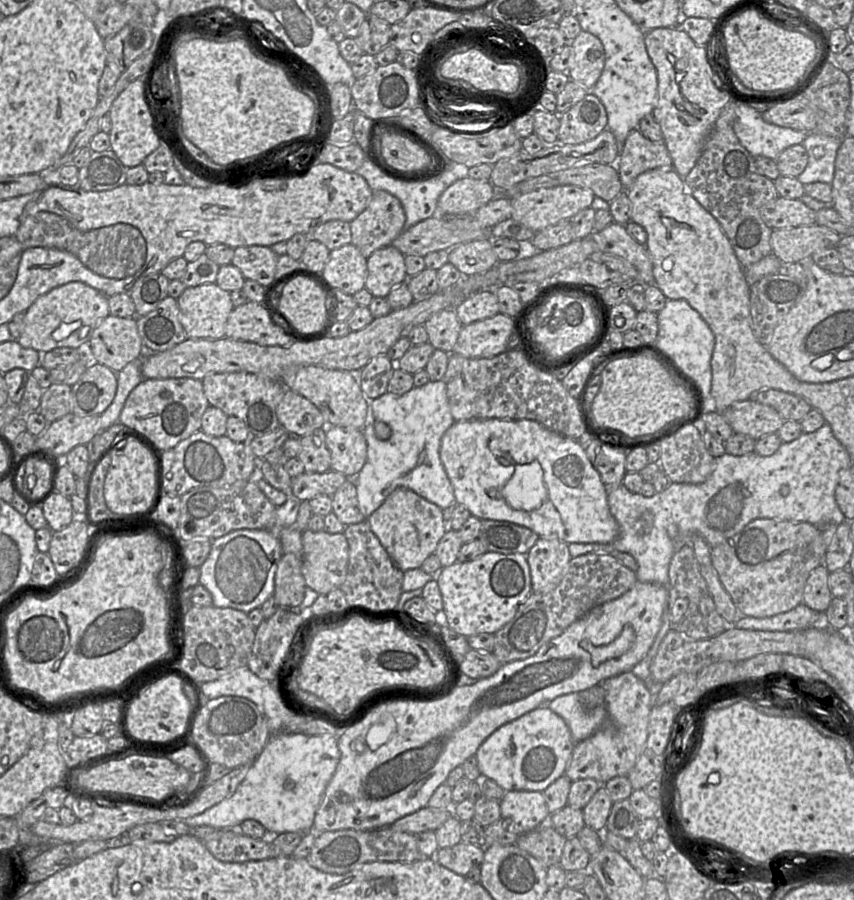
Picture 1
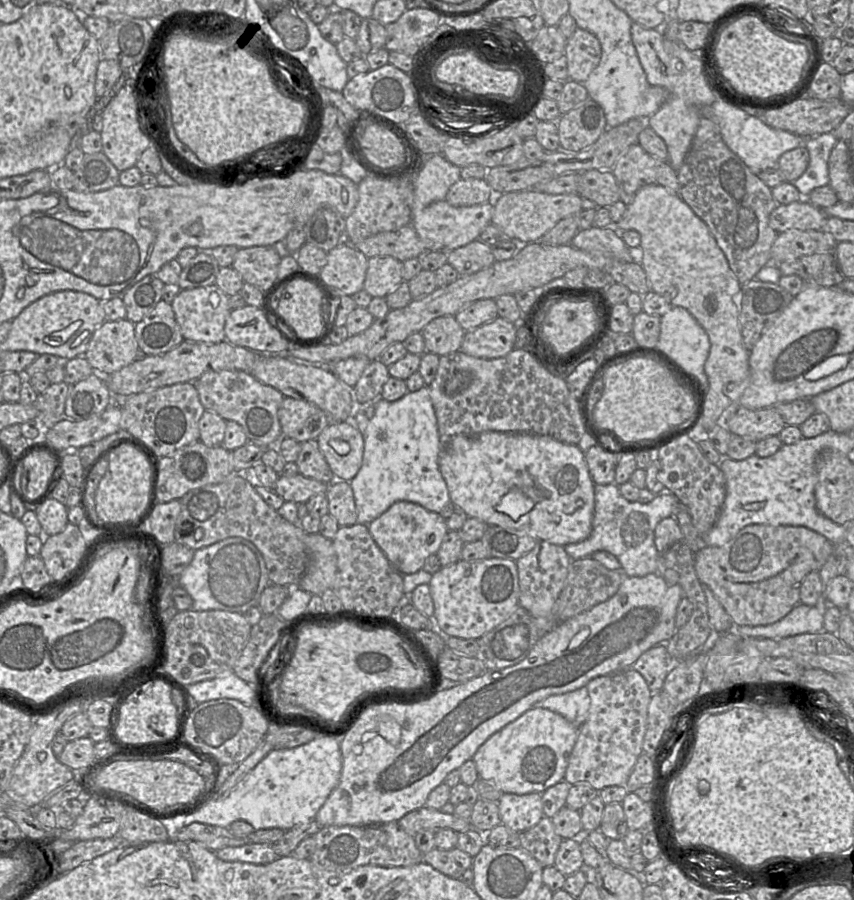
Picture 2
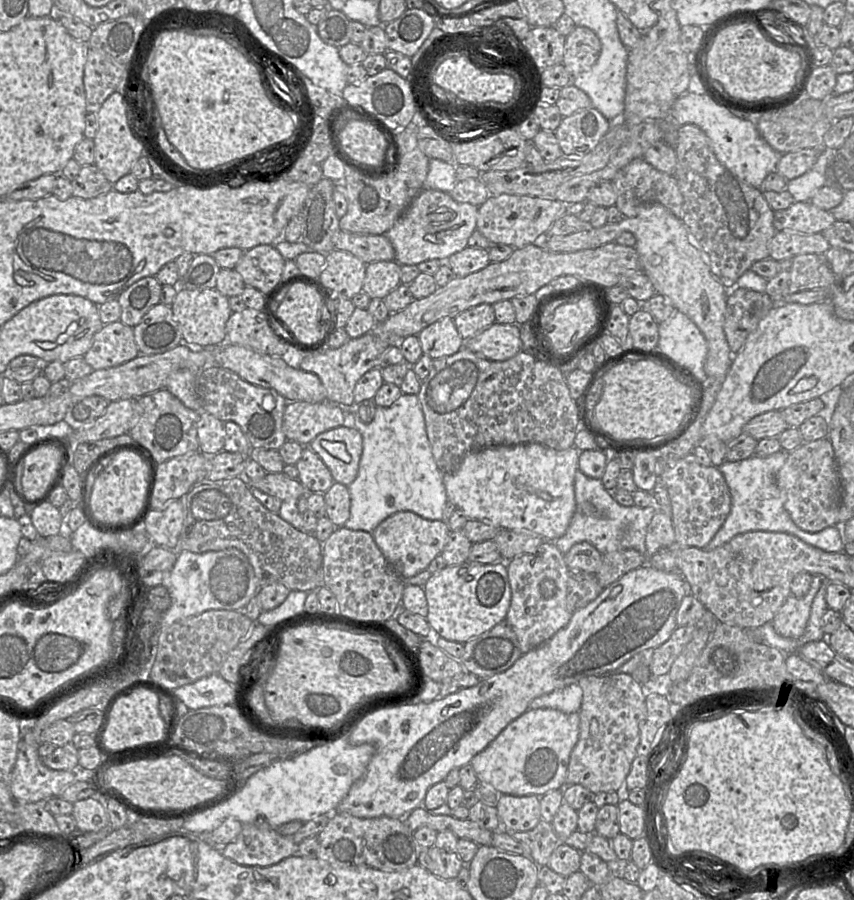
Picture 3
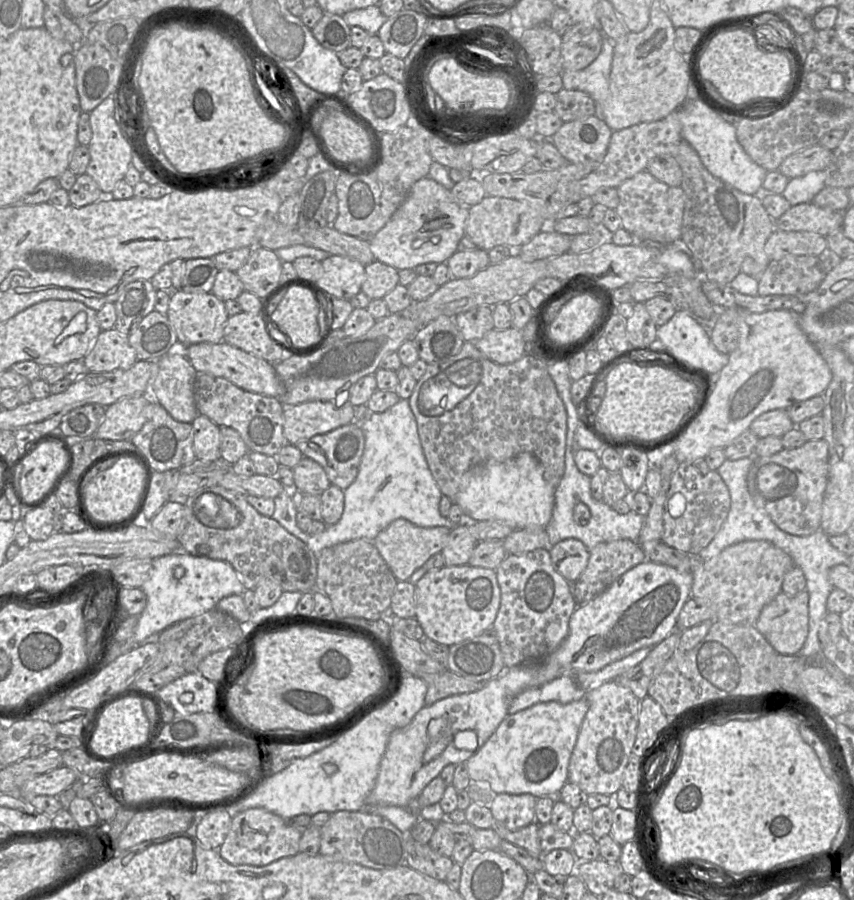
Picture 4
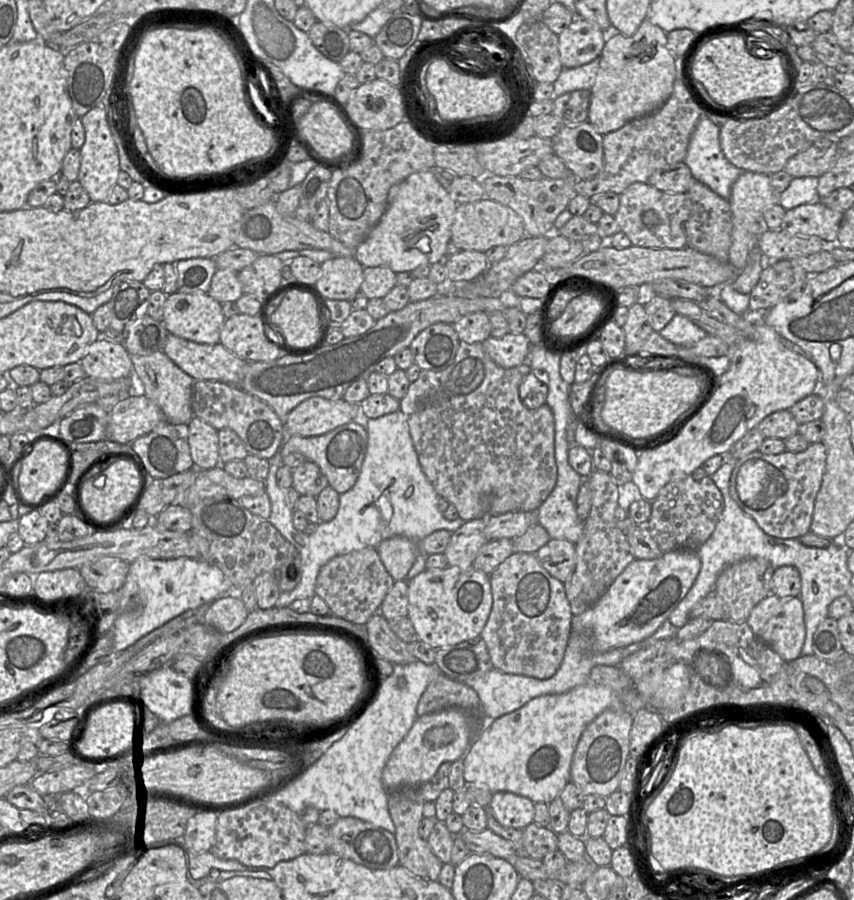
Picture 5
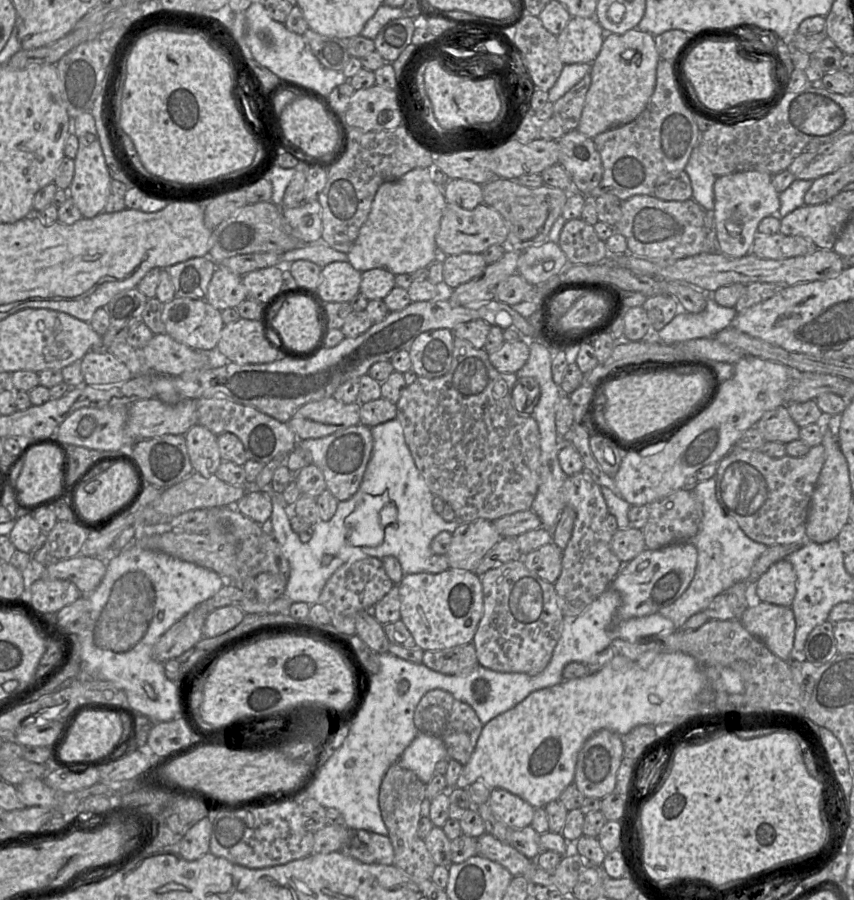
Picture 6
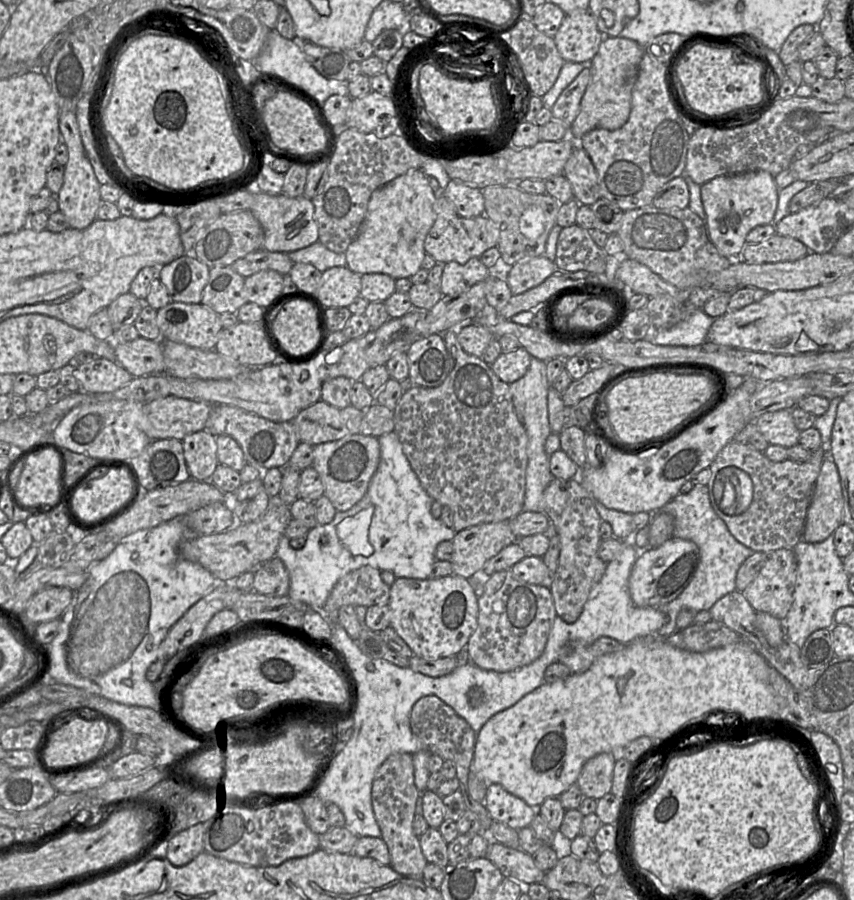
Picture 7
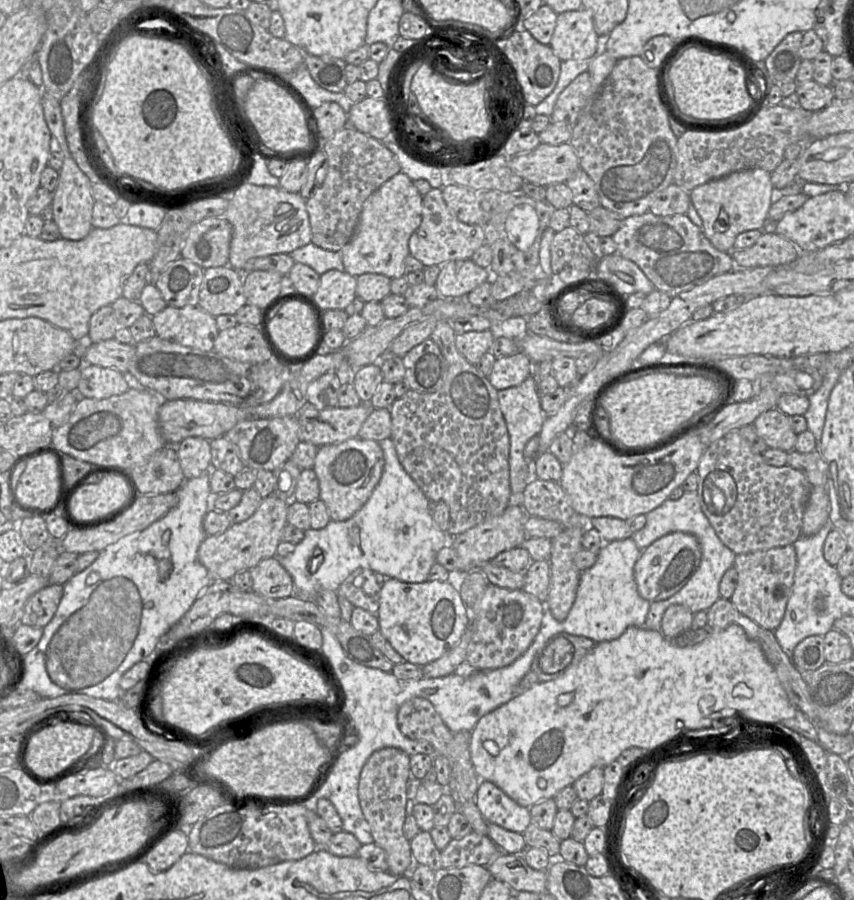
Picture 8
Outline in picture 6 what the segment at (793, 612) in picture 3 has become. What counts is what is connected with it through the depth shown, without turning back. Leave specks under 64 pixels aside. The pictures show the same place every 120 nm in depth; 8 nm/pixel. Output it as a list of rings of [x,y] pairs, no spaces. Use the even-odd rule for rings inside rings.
[[[752,596],[741,622],[774,655],[784,661],[792,659],[796,622],[791,607],[760,602]]]

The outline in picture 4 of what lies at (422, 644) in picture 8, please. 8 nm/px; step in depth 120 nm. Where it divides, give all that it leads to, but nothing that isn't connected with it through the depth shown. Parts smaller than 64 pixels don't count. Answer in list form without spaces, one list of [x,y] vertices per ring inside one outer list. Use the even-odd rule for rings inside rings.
[[[469,564],[443,566],[437,570],[428,571],[415,584],[415,619],[426,637],[450,647],[490,631],[500,607],[500,599],[501,592],[495,570],[473,567]]]

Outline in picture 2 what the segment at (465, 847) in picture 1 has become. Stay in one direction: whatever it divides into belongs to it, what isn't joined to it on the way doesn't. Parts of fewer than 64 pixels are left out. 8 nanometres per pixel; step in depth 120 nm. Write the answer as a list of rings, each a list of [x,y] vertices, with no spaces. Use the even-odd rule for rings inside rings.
[[[434,848],[423,855],[423,861],[442,874],[460,879],[463,873],[472,868],[473,857],[460,849],[441,850]]]

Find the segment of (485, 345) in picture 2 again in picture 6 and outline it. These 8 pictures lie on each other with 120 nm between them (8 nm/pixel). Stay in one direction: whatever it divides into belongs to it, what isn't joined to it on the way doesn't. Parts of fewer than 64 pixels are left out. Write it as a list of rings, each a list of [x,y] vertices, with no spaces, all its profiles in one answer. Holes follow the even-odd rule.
[[[519,340],[504,342],[496,352],[488,354],[488,358],[497,371],[516,374],[525,365],[529,355],[529,341]]]

